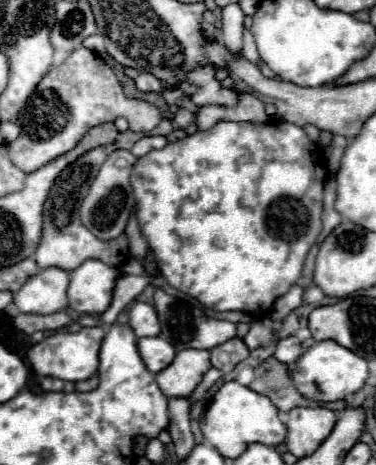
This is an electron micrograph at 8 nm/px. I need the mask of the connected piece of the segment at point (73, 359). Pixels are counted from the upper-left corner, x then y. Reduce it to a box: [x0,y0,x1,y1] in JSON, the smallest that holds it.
[27,326,105,382]

